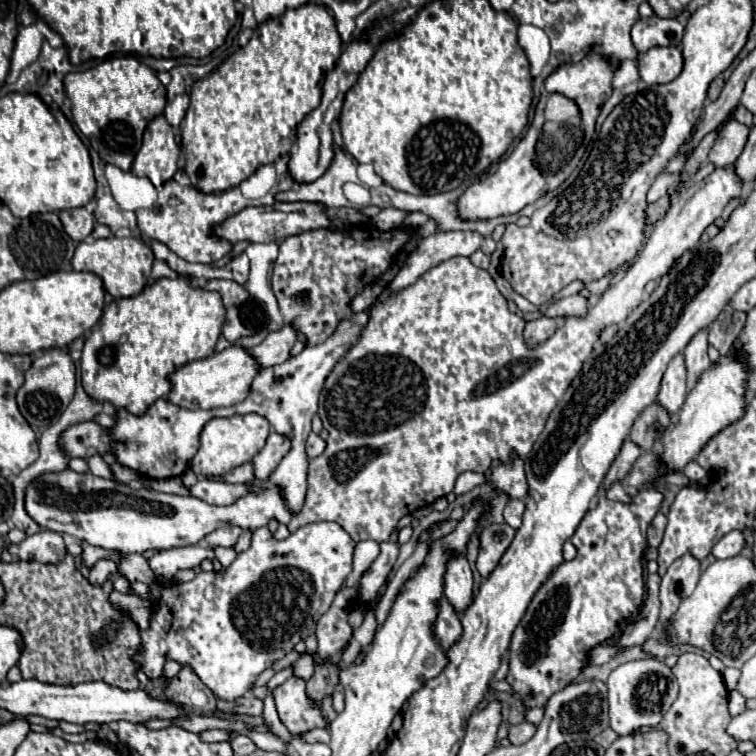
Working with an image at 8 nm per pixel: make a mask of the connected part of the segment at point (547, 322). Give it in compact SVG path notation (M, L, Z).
M541 316L537 320L527 322L525 326L525 342L529 346L537 346L539 342L547 340L559 326L563 326L567 320L567 316L557 316L557 318L549 318L549 316Z

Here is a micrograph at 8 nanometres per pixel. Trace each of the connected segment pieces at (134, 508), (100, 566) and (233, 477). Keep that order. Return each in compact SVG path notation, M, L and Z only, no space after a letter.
M63 470L63 474L47 474L47 478L35 480L25 494L25 508L31 514L31 518L53 532L65 532L79 540L89 542L91 546L101 546L107 550L119 550L119 552L145 552L145 550L167 550L167 548L179 548L201 542L207 534L221 526L241 526L243 530L257 530L261 526L267 526L271 518L277 518L281 524L287 525L291 520L291 512L285 508L285 502L275 488L263 488L259 492L251 492L239 502L231 506L211 506L205 500L199 500L195 496L175 496L175 494L163 494L153 490L131 490L129 486L115 484L113 480L99 478L93 474L77 474L73 470Z
M99 560L93 568L91 568L91 576L89 576L89 582L93 586L103 586L103 582L109 578L111 572L117 570L117 564L111 562L111 560Z
M247 462L247 464L243 464L243 466L237 466L235 470L227 472L227 474L223 476L223 480L225 480L225 482L229 482L229 484L249 482L249 480L253 480L253 466L251 466L249 462Z

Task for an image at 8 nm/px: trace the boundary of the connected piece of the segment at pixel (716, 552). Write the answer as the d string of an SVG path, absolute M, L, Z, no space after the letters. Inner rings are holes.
M733 530L733 532L729 532L729 534L725 534L715 546L713 546L713 556L715 558L733 558L733 556L737 556L739 552L741 552L741 548L743 548L743 534L741 532L737 532L737 530Z

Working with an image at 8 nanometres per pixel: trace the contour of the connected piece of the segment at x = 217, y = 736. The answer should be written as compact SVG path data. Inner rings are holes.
M205 730L199 734L199 738L203 742L223 742L229 738L229 734L225 730Z

